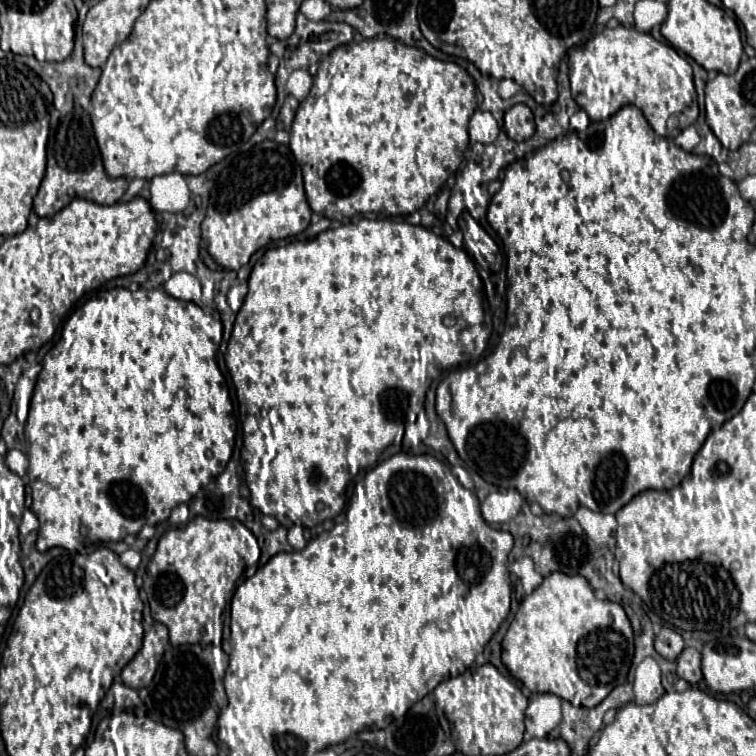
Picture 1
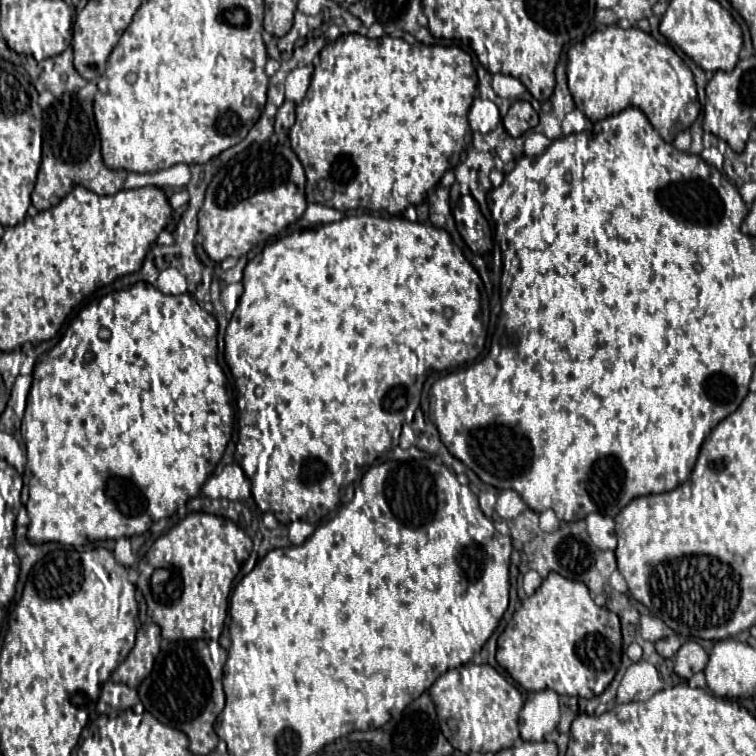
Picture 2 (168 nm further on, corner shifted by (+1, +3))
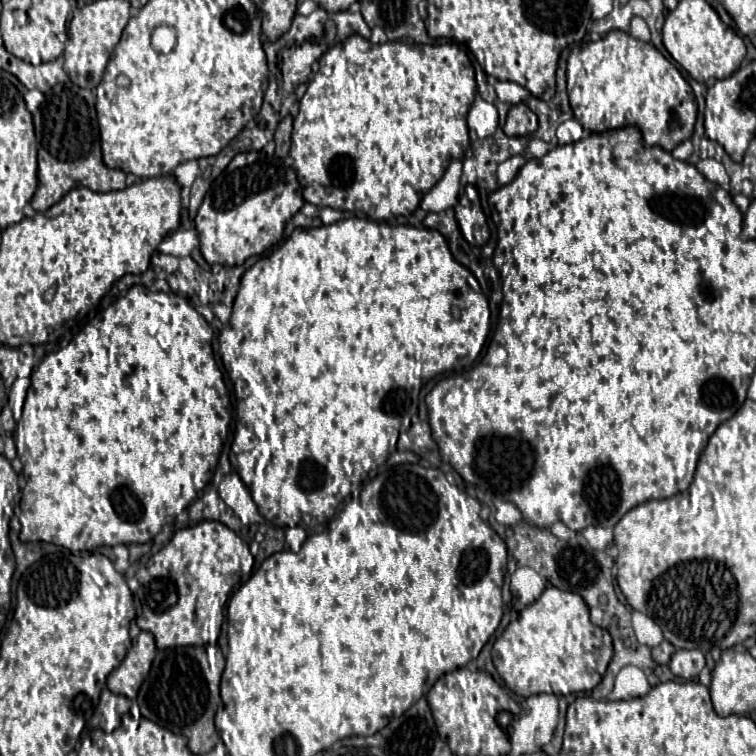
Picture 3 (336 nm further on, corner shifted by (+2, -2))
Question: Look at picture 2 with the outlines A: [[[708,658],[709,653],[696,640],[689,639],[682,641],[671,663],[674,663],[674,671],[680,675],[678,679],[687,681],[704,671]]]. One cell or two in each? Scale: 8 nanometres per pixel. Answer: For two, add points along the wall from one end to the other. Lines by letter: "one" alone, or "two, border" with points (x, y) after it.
A: one

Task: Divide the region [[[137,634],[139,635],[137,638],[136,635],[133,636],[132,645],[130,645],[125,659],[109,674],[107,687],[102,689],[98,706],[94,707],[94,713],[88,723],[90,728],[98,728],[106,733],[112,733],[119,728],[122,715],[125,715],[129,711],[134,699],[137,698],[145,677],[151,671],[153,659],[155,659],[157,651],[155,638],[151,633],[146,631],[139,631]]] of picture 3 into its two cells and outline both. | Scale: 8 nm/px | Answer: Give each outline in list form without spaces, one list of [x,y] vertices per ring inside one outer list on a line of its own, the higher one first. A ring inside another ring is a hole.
[[[146,631],[137,632],[133,636],[132,645],[118,667],[109,674],[106,686],[113,694],[121,694],[134,701],[145,677],[151,671],[153,659],[156,656],[154,636]]]
[[[108,687],[102,690],[98,706],[94,707],[95,710],[88,725],[90,728],[112,733],[120,727],[122,715],[129,711],[133,701],[121,694],[113,694]]]

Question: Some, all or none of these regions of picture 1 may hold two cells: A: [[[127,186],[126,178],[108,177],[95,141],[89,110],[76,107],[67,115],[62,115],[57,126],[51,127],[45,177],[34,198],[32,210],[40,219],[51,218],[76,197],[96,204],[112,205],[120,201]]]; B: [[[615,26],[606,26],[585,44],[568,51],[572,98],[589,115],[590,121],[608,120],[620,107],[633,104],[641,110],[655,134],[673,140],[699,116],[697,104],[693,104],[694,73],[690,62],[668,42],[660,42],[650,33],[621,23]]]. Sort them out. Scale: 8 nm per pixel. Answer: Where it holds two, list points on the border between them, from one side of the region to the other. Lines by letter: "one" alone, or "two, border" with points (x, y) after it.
A: one
B: one

